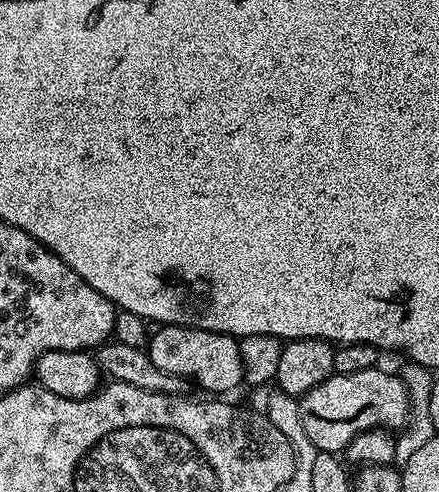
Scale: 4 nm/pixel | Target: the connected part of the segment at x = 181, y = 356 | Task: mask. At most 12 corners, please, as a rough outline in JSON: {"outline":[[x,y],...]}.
{"outline":[[162,325],[149,336],[156,369],[206,393],[243,386],[232,335]]}

